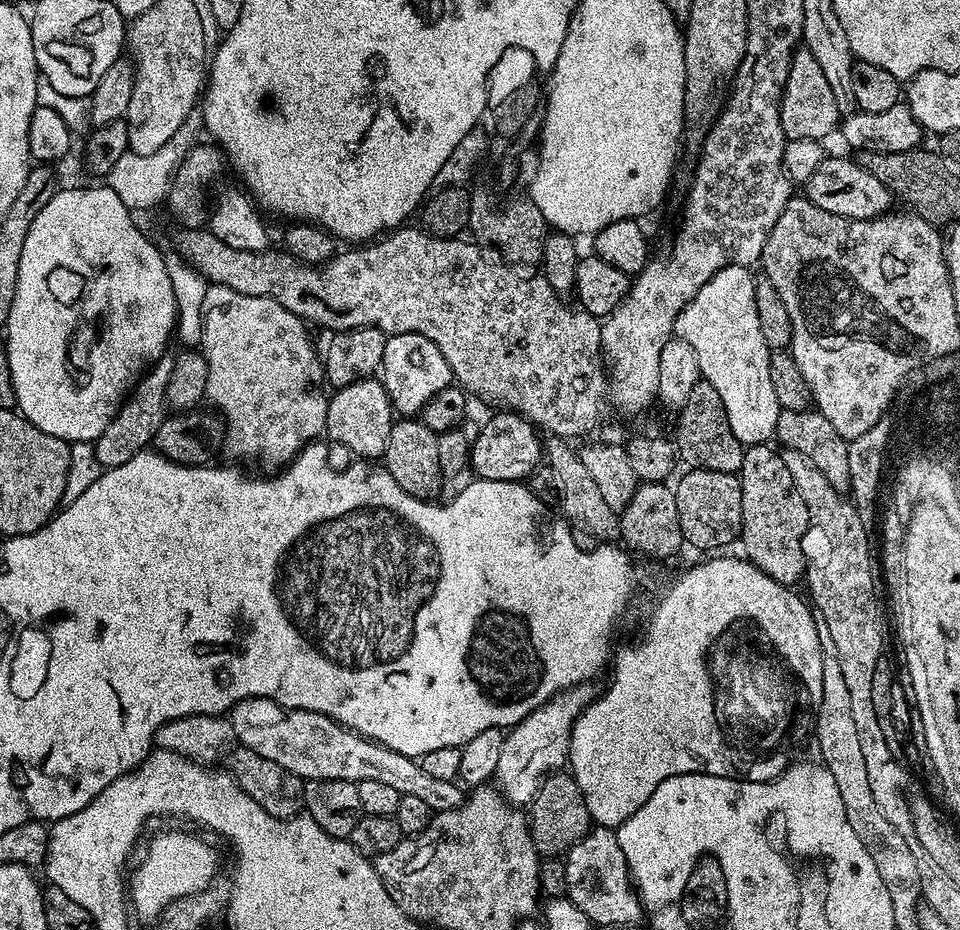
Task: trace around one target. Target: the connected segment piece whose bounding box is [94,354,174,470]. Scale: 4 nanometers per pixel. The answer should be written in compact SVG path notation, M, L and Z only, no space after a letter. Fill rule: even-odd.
M165 354L136 381L125 401L116 411L116 417L106 426L106 430L94 441L98 462L106 470L114 466L122 466L122 462L130 462L134 454L145 451L151 445L154 434L158 434L158 426L169 415L170 409L166 398L167 387L170 386L170 374L174 367L171 355Z

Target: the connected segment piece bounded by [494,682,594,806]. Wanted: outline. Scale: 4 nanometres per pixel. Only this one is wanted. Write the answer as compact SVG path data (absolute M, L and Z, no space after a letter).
M588 682L577 684L566 692L550 697L541 708L515 724L505 735L494 780L509 804L531 805L532 797L539 790L544 778L561 771L568 764L572 728L594 699L592 686Z

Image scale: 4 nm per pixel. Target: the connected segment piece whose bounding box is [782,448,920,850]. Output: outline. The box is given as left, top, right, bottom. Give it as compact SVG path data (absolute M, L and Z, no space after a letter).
M784 448L782 455L786 470L790 470L790 478L794 478L794 486L798 494L802 494L802 502L806 502L808 511L808 529L802 538L807 595L815 615L826 622L836 647L838 666L842 666L842 675L850 693L851 712L874 802L878 802L890 826L908 840L908 845L913 850L919 849L920 843L912 825L910 800L907 795L904 797L908 772L898 761L892 760L893 749L886 746L882 726L878 726L878 713L874 710L874 670L885 652L884 608L880 605L880 592L876 589L878 572L876 568L876 572L872 569L872 544L868 541L870 529L862 524L852 500L830 486L830 482L826 482L826 474L822 474L818 466L802 458L802 454L793 448Z

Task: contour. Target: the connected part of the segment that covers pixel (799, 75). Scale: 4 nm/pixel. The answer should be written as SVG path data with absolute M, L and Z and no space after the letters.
M797 47L790 62L790 74L786 78L784 93L780 99L780 121L782 130L788 140L810 138L811 140L827 141L832 131L837 131L841 123L842 113L838 110L838 102L834 102L834 94L826 82L826 74L822 74L822 66L810 54L806 47Z

